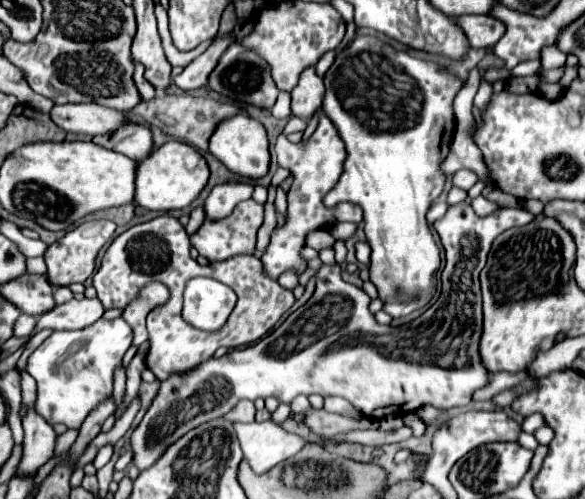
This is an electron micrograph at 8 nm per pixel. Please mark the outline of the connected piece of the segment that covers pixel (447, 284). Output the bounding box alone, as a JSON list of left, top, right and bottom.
[132,203,534,471]

